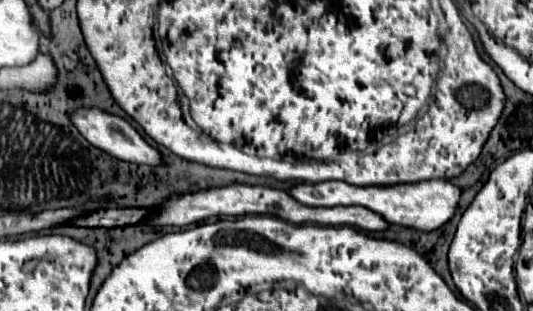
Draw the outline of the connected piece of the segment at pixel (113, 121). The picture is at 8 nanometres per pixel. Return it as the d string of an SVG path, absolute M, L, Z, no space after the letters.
M78 109L72 115L72 123L82 133L82 137L88 139L94 147L106 151L108 155L112 155L120 161L128 161L128 163L136 163L136 165L148 165L148 167L156 167L156 163L160 163L158 149L148 145L146 139L142 139L142 135L126 119L122 119L118 115L106 113L102 109Z

